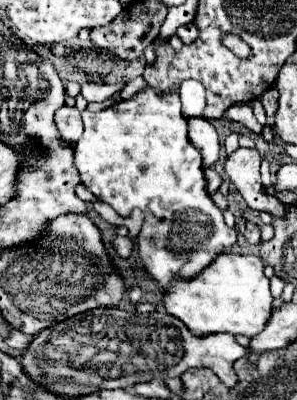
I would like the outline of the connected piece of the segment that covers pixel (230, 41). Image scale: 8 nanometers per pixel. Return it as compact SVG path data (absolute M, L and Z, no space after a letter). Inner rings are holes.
M227 35L227 37L223 39L223 43L225 43L235 55L239 55L239 57L247 57L247 55L251 53L251 49L249 49L239 37L235 37L235 35Z

